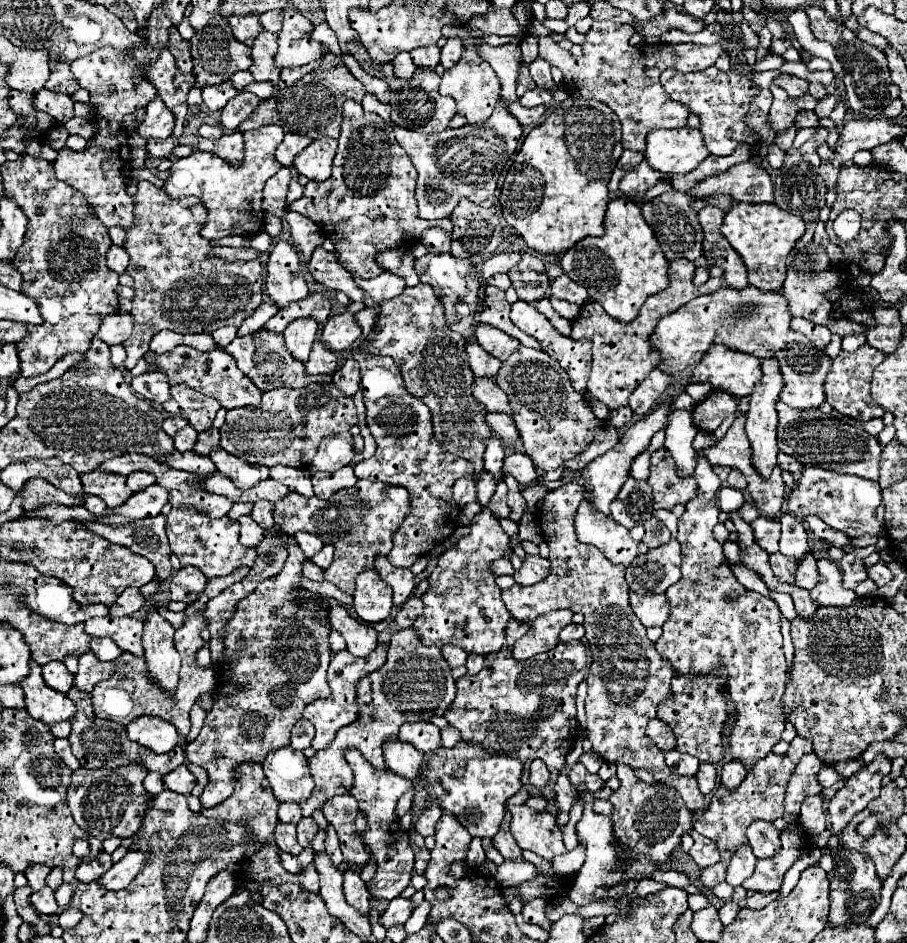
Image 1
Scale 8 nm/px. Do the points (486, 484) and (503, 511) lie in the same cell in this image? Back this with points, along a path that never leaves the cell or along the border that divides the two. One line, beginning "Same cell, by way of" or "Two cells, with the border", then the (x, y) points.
Two cells, with the border (487, 506), (488, 502), (490, 501), (490, 498), (493, 496), (493, 493), (495, 492), (498, 482)

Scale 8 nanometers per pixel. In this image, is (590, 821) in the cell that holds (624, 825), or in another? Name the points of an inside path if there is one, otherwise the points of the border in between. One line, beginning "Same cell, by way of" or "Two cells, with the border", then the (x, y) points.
Two cells, with the border (596, 800), (594, 804), (595, 813), (611, 817), (612, 828), (614, 829), (615, 837), (618, 837), (622, 853)

